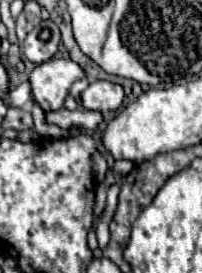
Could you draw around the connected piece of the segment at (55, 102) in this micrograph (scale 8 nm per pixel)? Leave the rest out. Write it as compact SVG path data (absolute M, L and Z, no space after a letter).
M48 60L38 64L30 74L32 100L44 110L60 110L66 94L70 92L72 82L84 78L84 70L68 60Z

